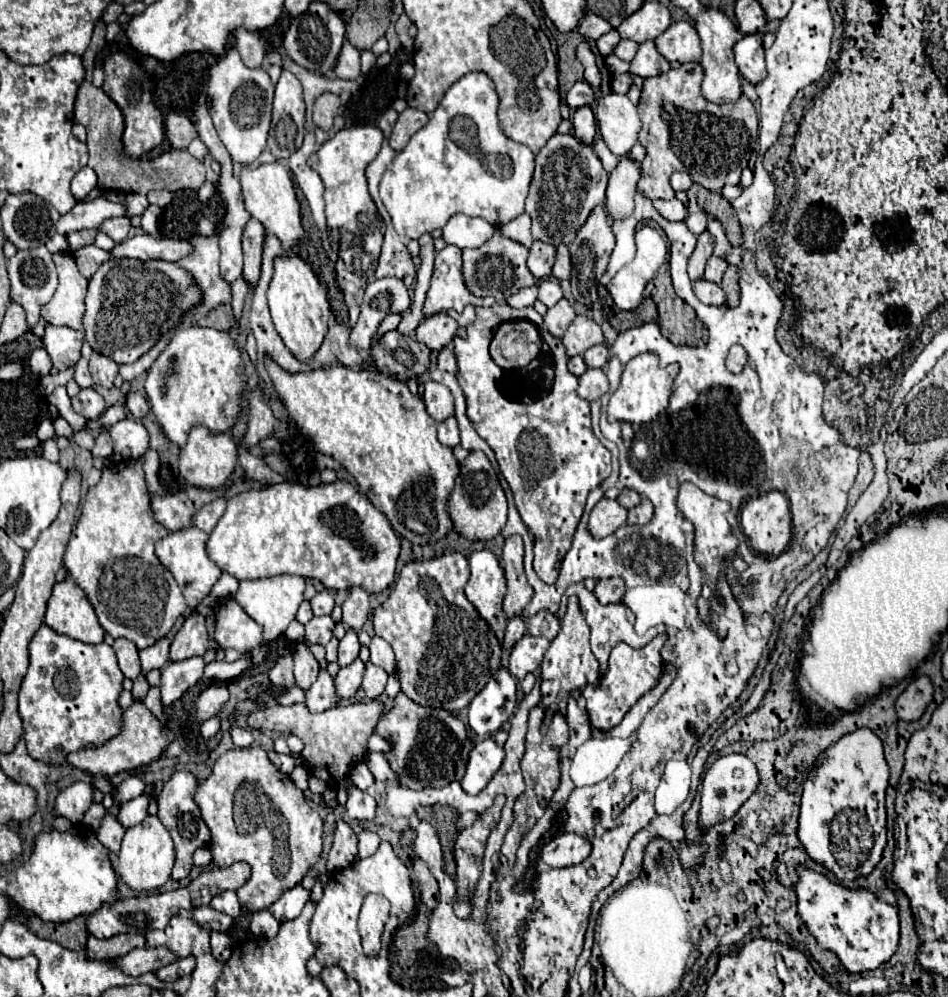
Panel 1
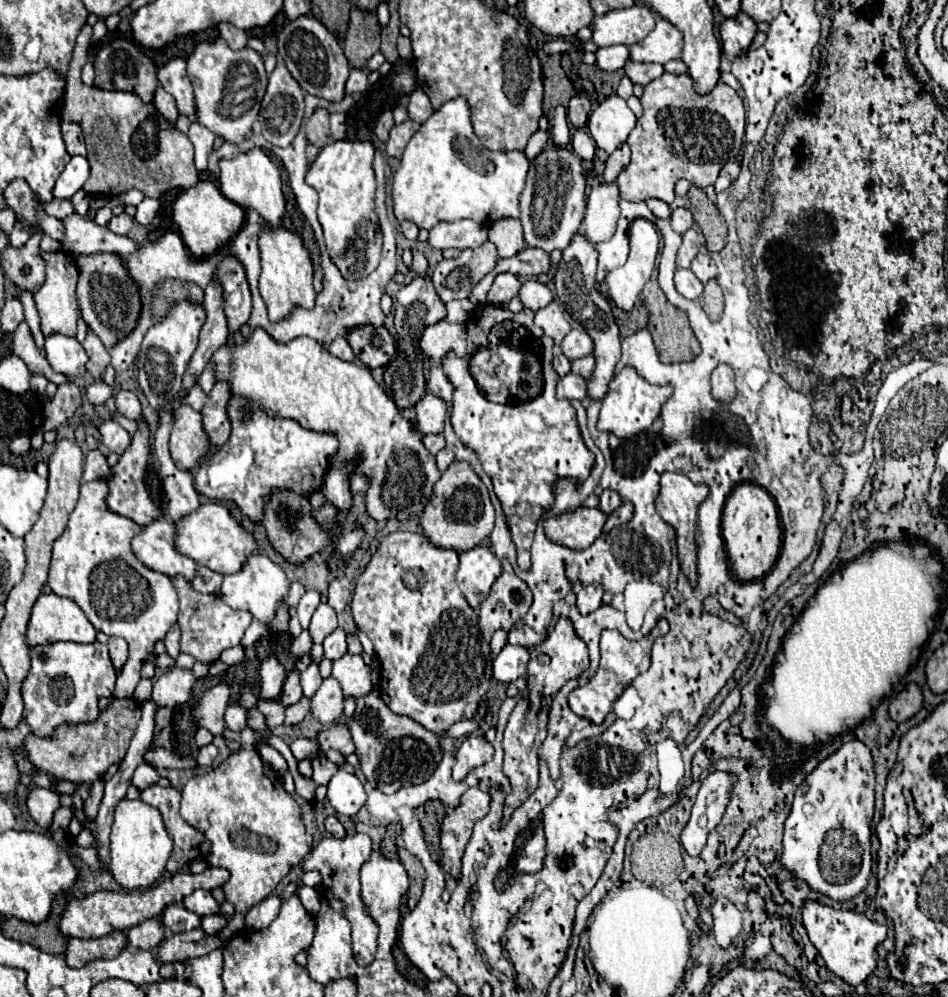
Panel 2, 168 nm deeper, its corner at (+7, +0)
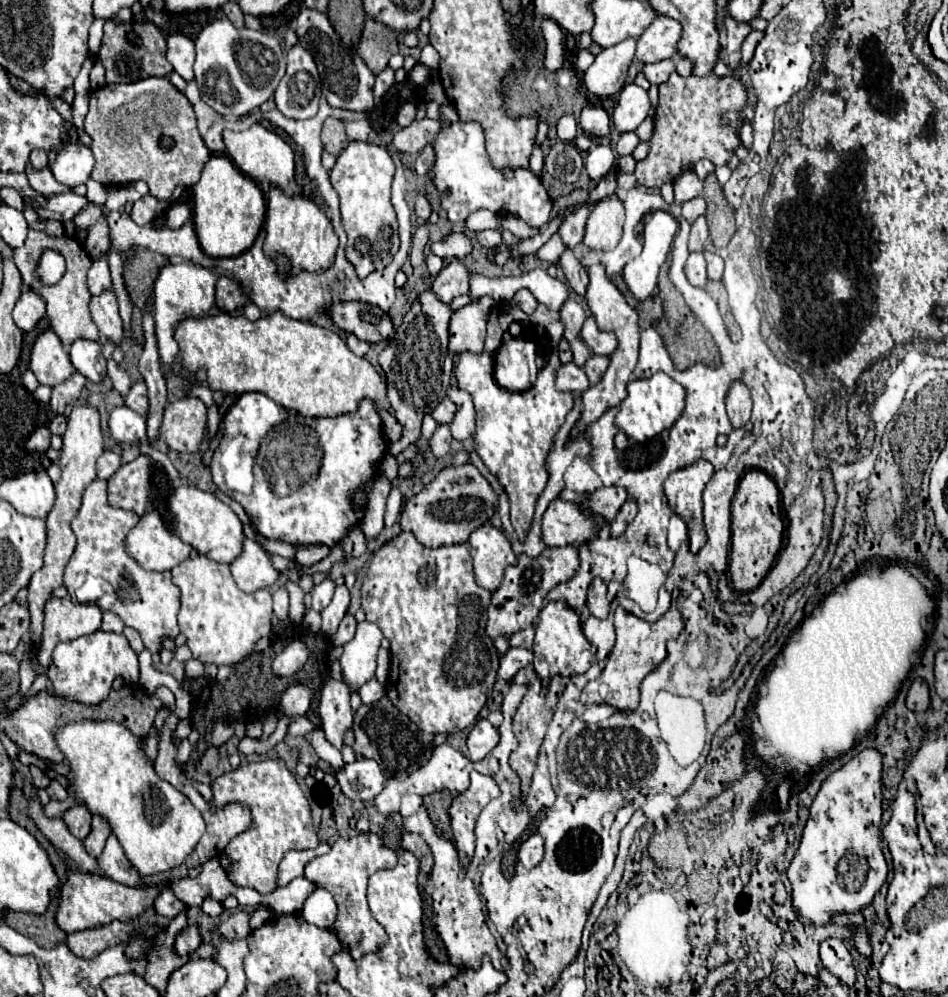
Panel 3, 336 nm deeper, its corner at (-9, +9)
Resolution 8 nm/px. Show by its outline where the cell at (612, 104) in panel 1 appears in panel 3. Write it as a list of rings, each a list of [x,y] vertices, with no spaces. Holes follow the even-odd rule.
[[[626,84],[618,96],[612,122],[618,134],[634,132],[648,116],[650,98],[648,92],[636,84]]]

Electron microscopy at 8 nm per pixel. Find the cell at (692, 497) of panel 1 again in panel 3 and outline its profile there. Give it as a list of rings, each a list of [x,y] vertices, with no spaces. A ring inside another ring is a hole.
[[[696,460],[684,468],[674,470],[664,482],[664,494],[670,508],[686,522],[690,550],[700,550],[708,536],[704,534],[702,492],[714,474],[714,466],[706,460]]]

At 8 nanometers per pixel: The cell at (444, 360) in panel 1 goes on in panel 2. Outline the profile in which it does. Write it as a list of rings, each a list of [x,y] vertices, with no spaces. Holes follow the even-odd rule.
[[[438,365],[438,367],[434,367],[434,369],[430,371],[426,389],[428,389],[430,393],[434,393],[436,397],[444,399],[448,405],[452,403],[452,385],[448,383],[448,379],[446,379],[446,375],[444,375],[442,365]]]

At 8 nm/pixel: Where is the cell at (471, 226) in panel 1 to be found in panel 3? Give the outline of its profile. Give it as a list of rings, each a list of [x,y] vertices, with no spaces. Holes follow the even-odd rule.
[[[476,210],[466,218],[468,232],[482,232],[482,230],[500,230],[500,216],[492,214],[490,210]]]

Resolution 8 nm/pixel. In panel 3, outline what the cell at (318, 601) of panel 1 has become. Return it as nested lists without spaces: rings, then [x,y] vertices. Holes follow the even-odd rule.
[[[324,580],[318,586],[314,586],[314,590],[312,590],[312,610],[322,612],[330,604],[334,588],[336,588],[336,584],[332,580]]]

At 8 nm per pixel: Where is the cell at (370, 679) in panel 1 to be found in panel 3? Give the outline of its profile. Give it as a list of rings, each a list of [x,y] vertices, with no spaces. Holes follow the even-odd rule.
[[[360,622],[356,636],[344,646],[340,656],[342,672],[350,688],[360,688],[374,676],[376,654],[382,642],[382,632],[372,622]]]

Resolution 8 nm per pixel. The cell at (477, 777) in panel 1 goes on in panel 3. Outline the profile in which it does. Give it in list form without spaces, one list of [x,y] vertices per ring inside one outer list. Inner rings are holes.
[[[478,720],[468,736],[468,750],[470,760],[480,762],[496,744],[500,742],[498,730],[488,720]]]

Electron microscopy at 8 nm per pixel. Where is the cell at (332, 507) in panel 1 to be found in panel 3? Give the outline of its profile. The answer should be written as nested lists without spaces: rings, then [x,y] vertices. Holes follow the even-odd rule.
[[[180,486],[170,496],[168,508],[176,520],[180,538],[186,544],[190,544],[192,548],[196,548],[200,554],[204,554],[216,562],[224,562],[224,564],[230,564],[240,556],[242,544],[246,538],[242,522],[232,512],[232,508],[228,504],[224,504],[222,500],[218,500],[212,492],[204,492],[196,486]]]

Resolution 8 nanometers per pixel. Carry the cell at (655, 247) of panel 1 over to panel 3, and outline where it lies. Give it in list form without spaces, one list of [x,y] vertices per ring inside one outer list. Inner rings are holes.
[[[656,210],[656,212],[646,220],[646,226],[644,226],[644,250],[642,250],[642,241],[636,239],[636,246],[638,246],[638,248],[636,248],[636,256],[638,256],[638,258],[632,258],[632,260],[624,266],[624,272],[622,272],[624,282],[626,282],[626,286],[630,288],[630,292],[634,294],[634,298],[646,300],[646,298],[654,292],[654,288],[656,288],[656,284],[658,284],[658,272],[660,272],[662,264],[664,264],[666,258],[668,258],[668,252],[670,252],[670,246],[672,246],[672,240],[674,240],[676,230],[678,230],[678,222],[676,222],[668,212],[664,212],[664,210]]]

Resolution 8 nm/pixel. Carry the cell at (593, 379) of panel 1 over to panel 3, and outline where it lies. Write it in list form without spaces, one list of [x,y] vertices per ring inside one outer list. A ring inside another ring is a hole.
[[[568,362],[568,364],[562,364],[562,368],[558,370],[556,388],[568,390],[568,392],[584,392],[586,388],[590,388],[590,382],[586,372],[580,366],[576,366],[574,362]]]

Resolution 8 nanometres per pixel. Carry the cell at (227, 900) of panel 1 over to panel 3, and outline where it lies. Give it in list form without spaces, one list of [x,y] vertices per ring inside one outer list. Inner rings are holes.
[[[212,858],[204,862],[202,872],[196,878],[180,878],[174,884],[170,884],[170,888],[188,906],[202,906],[206,898],[224,902],[234,884],[228,882],[228,874],[218,864],[218,860]]]

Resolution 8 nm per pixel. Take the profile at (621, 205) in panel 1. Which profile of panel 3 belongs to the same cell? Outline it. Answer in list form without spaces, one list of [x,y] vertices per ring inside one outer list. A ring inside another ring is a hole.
[[[612,194],[594,204],[582,242],[588,250],[612,250],[620,242],[622,230],[624,204],[616,194]]]

